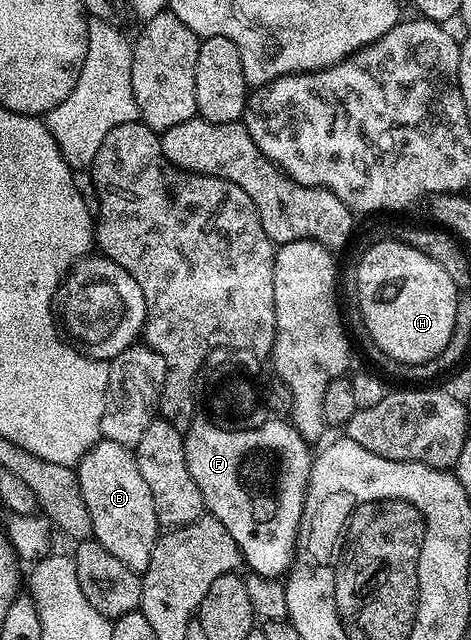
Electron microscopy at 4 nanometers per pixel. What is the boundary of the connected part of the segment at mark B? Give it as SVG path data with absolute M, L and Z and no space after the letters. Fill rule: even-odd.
M100 440L79 460L77 466L81 495L84 496L85 507L88 508L89 518L92 519L94 540L105 547L105 551L118 553L121 560L134 562L134 557L146 558L153 551L157 540L159 520L155 514L153 491L149 491L149 483L141 479L141 471L137 467L132 450L121 447L112 441Z

